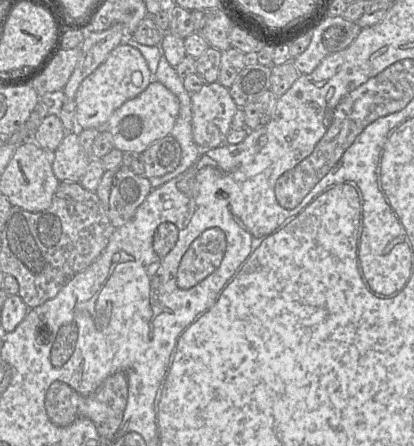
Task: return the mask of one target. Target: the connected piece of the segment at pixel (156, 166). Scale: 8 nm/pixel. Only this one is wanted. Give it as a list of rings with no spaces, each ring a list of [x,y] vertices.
[[[171,134],[157,140],[141,153],[144,176],[155,178],[175,170],[181,156],[181,146]]]

